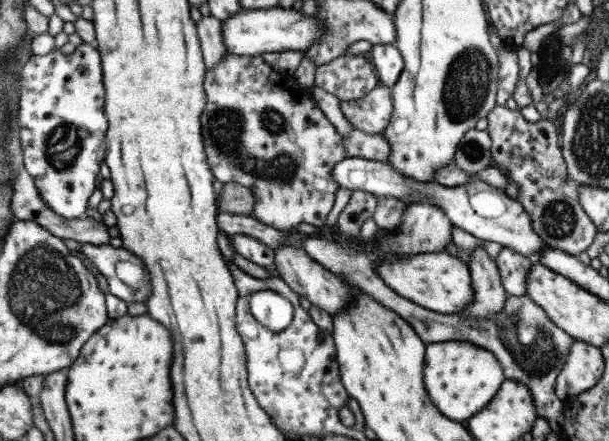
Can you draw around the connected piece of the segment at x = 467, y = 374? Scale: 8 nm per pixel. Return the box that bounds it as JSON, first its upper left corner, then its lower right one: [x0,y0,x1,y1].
[425,340,505,420]

